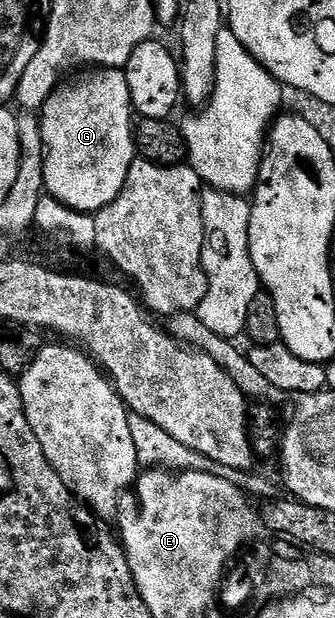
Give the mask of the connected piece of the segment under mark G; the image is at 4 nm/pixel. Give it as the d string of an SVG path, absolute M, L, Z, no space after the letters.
M90 67L74 76L63 80L40 110L42 142L46 148L42 156L45 192L59 204L78 213L97 215L104 207L108 207L108 203L118 198L136 159L128 79L122 69L105 67Z

